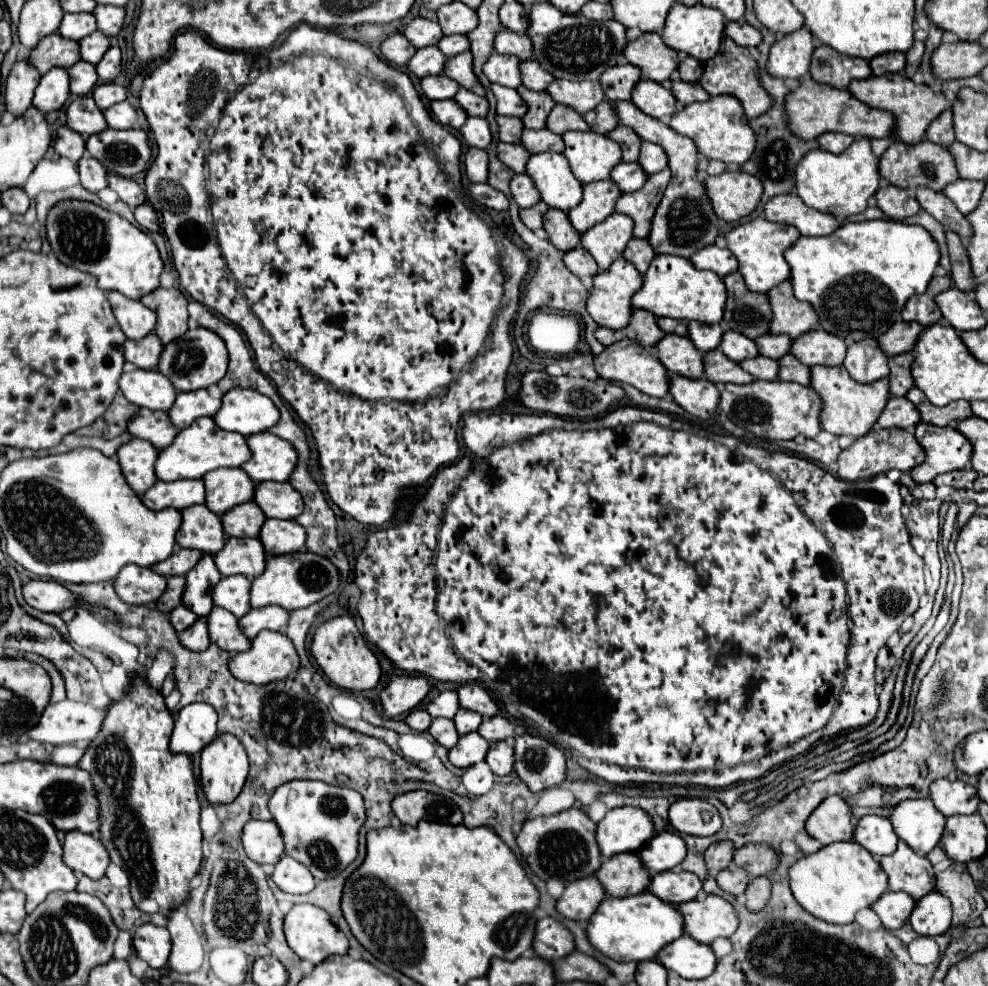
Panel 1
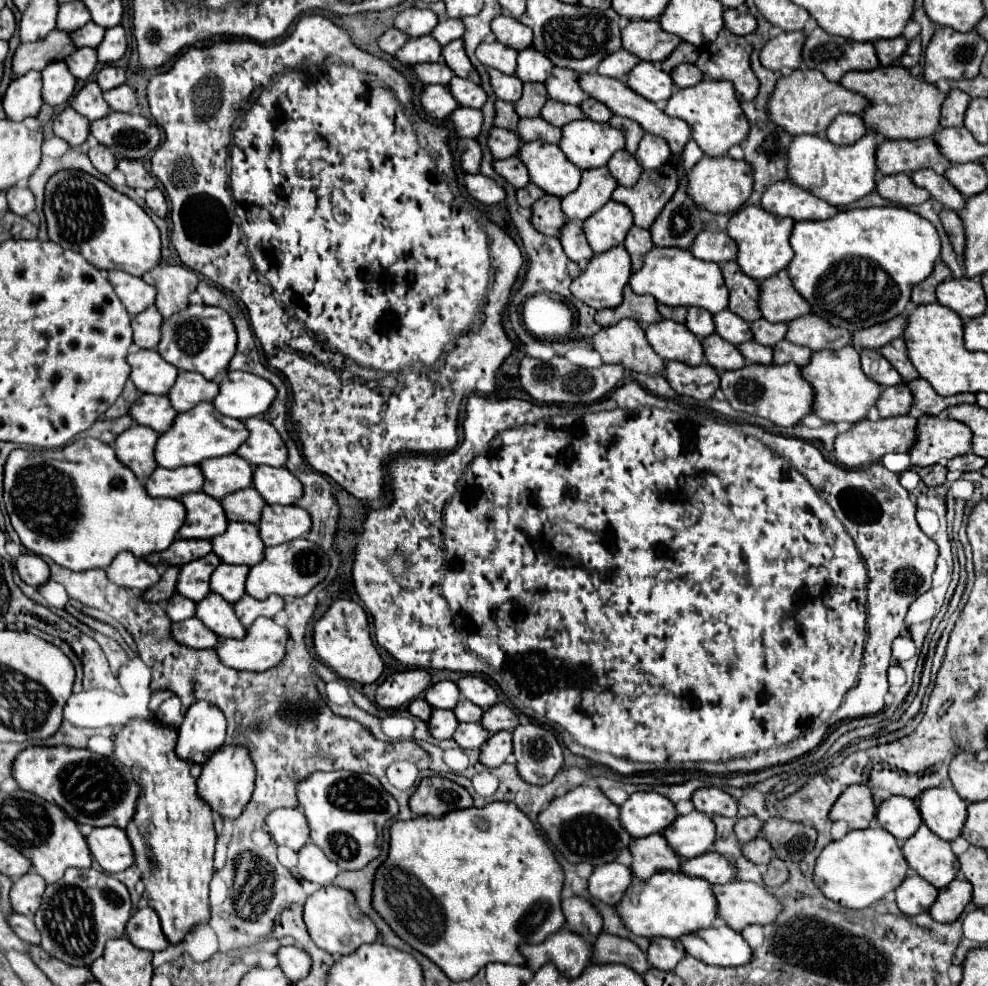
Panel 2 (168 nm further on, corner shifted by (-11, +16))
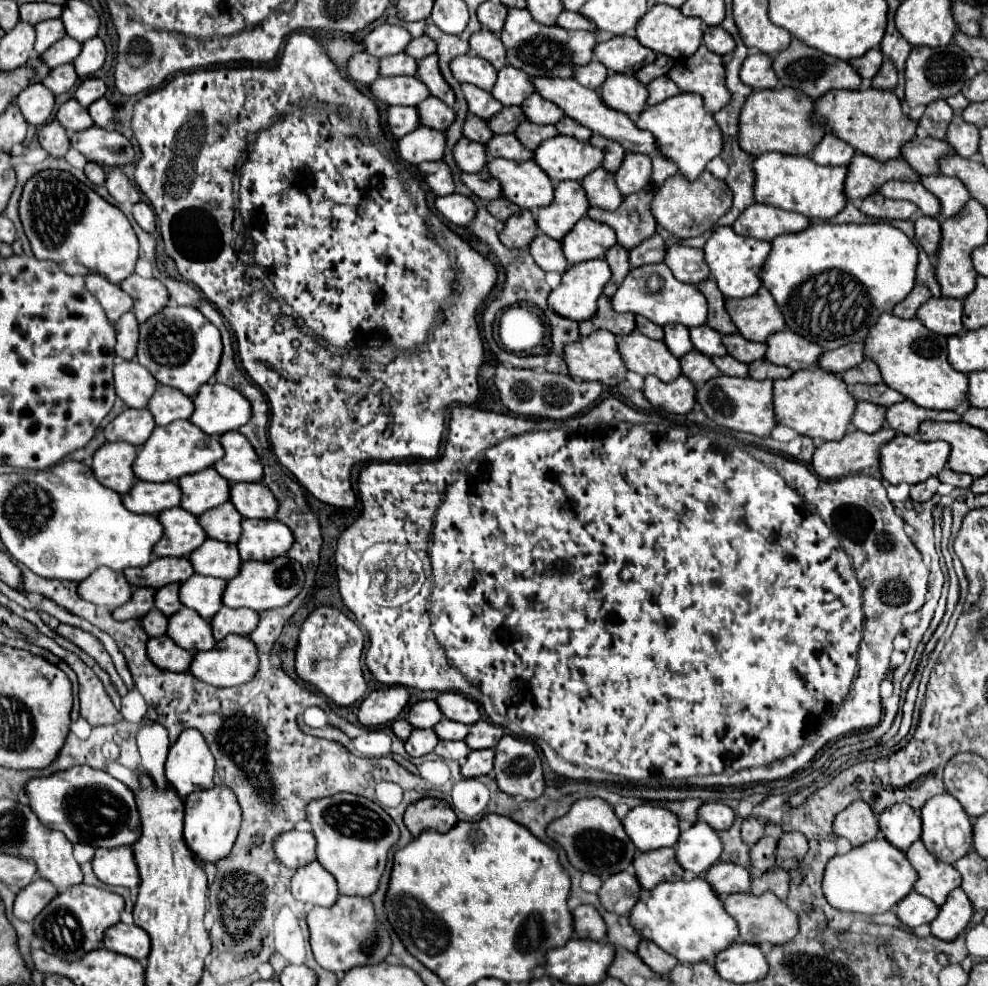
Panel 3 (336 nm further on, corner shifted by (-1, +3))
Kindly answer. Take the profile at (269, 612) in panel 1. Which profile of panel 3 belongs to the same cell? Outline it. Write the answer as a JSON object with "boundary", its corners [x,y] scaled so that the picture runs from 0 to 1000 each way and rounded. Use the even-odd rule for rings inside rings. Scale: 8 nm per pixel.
{"boundary":[[[224,616],[222,622],[214,628],[214,640],[218,650],[224,650],[228,644],[250,644],[260,636],[262,622],[254,618],[232,618]]]}

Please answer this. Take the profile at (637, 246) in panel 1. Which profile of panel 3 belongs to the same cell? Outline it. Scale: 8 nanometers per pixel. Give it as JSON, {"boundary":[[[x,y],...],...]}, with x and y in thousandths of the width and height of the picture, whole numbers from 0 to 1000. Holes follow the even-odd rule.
{"boundary":[[[620,248],[620,251],[614,255],[612,263],[614,263],[616,271],[618,271],[620,281],[618,281],[618,285],[610,291],[610,297],[612,297],[614,301],[620,301],[620,297],[624,295],[624,291],[629,289],[629,285],[631,285],[633,279],[637,277],[637,263],[635,263],[635,255],[633,255],[631,251],[627,251],[627,248]]]}

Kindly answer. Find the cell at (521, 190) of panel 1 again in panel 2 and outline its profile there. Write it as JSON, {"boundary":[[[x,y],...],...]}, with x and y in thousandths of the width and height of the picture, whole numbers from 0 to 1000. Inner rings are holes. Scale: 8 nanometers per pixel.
{"boundary":[[[517,158],[517,160],[511,160],[511,162],[503,162],[501,164],[501,172],[521,191],[531,191],[537,185],[531,166],[527,166],[527,162],[523,162],[523,158]]]}

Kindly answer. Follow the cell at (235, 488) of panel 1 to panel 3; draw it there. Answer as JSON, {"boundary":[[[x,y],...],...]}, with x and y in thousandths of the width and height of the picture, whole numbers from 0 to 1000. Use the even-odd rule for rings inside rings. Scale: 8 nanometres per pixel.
{"boundary":[[[216,474],[183,484],[179,492],[185,500],[183,514],[197,524],[205,522],[210,516],[232,508],[232,488],[228,488]]]}

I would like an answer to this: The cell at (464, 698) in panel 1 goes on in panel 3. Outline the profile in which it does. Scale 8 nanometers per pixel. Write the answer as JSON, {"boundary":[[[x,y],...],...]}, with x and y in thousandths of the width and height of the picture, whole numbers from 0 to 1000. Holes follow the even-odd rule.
{"boundary":[[[446,703],[440,711],[442,711],[448,727],[452,727],[456,731],[479,735],[487,729],[487,721],[485,721],[483,713],[467,703]]]}

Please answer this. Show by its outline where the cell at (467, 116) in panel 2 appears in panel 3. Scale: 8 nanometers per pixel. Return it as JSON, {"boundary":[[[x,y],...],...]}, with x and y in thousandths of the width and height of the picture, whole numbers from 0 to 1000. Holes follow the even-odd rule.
{"boundary":[[[424,129],[402,143],[402,155],[408,163],[424,167],[428,163],[444,163],[450,151],[448,133]]]}

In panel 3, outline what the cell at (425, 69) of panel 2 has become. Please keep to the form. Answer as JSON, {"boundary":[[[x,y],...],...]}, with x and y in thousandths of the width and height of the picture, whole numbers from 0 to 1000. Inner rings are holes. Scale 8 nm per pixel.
{"boundary":[[[384,78],[373,90],[390,106],[420,109],[434,98],[432,88],[420,78]]]}

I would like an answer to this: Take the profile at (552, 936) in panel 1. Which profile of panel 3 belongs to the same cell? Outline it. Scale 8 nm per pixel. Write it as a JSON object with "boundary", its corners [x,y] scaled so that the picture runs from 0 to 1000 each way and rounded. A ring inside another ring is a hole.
{"boundary":[[[586,918],[580,924],[582,930],[582,950],[608,954],[614,948],[614,938],[600,918]]]}

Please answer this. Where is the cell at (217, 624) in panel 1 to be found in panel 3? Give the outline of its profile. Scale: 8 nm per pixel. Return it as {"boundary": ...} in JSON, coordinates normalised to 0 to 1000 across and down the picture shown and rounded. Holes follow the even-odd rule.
{"boundary":[[[183,616],[181,622],[173,624],[169,630],[169,646],[173,646],[181,656],[189,658],[191,662],[218,656],[214,634],[195,618]]]}

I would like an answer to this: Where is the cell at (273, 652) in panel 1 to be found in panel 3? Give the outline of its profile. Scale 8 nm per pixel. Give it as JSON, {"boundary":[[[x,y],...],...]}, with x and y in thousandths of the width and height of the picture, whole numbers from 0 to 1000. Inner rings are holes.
{"boundary":[[[230,644],[218,658],[197,662],[191,683],[216,697],[238,697],[254,691],[260,678],[260,658],[254,648]]]}

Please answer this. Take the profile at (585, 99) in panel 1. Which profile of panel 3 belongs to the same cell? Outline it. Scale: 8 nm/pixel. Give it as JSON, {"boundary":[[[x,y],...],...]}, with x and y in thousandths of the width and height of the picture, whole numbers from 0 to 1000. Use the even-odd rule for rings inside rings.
{"boundary":[[[539,94],[537,98],[533,98],[527,104],[527,111],[531,119],[544,127],[562,127],[570,119],[570,113],[564,106],[558,106],[556,102],[548,100],[546,94]]]}

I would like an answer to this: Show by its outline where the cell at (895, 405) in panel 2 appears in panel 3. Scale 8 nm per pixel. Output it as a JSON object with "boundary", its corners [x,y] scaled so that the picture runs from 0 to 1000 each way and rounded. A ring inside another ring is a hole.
{"boundary":[[[867,407],[865,419],[861,429],[865,431],[865,435],[876,437],[876,439],[886,439],[896,431],[896,417],[890,411],[882,411],[878,407]]]}

